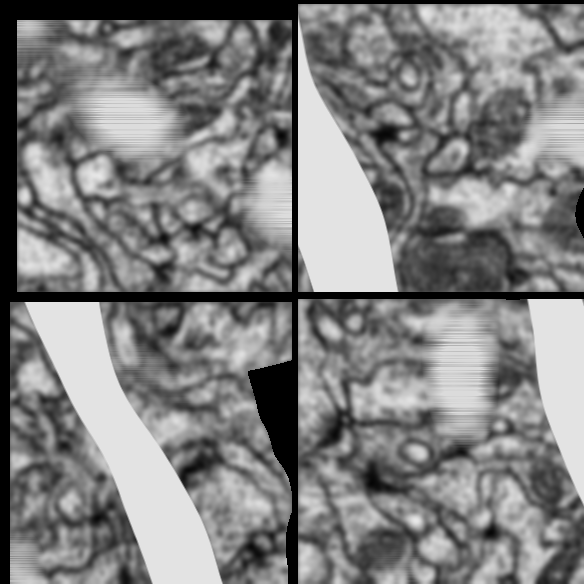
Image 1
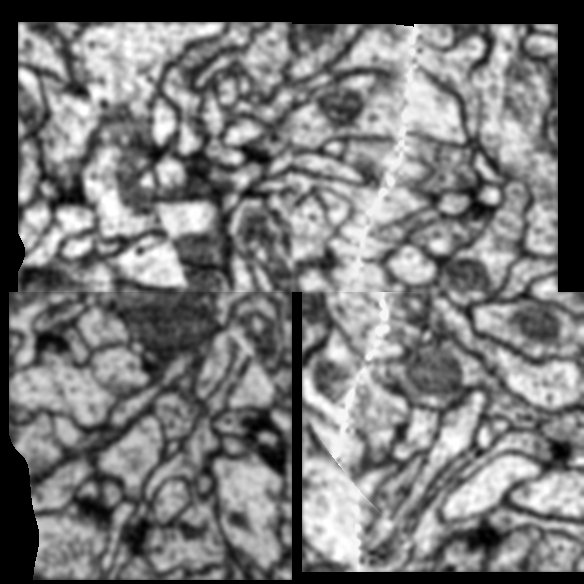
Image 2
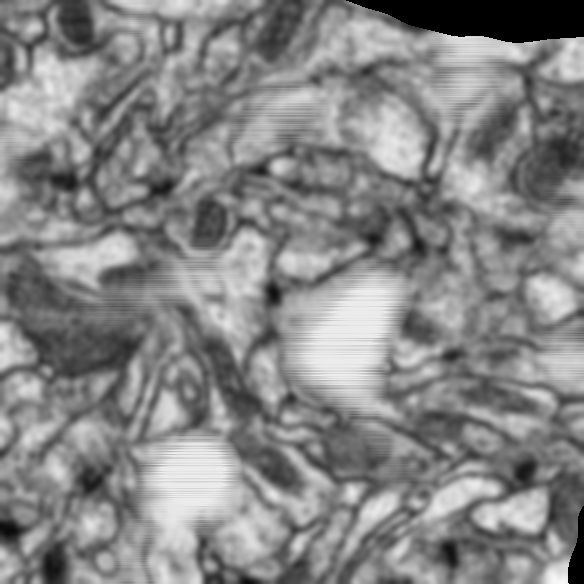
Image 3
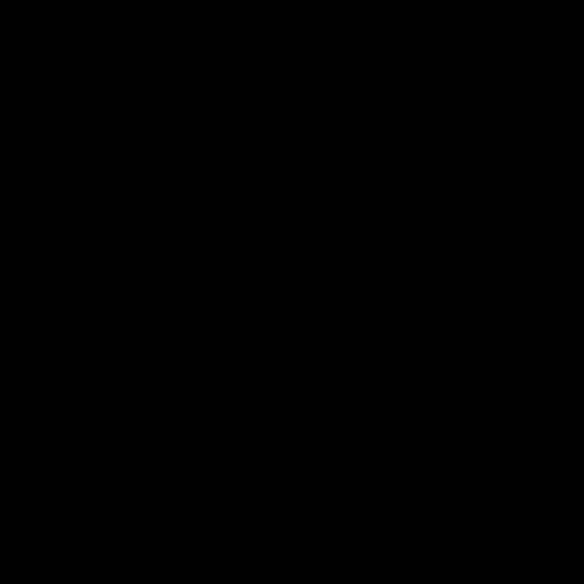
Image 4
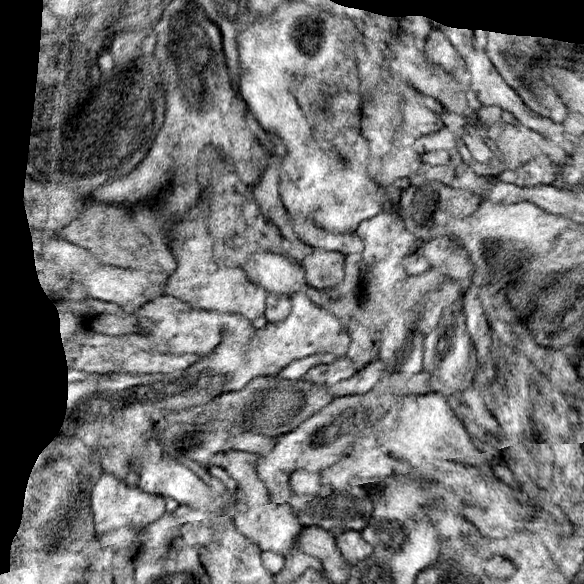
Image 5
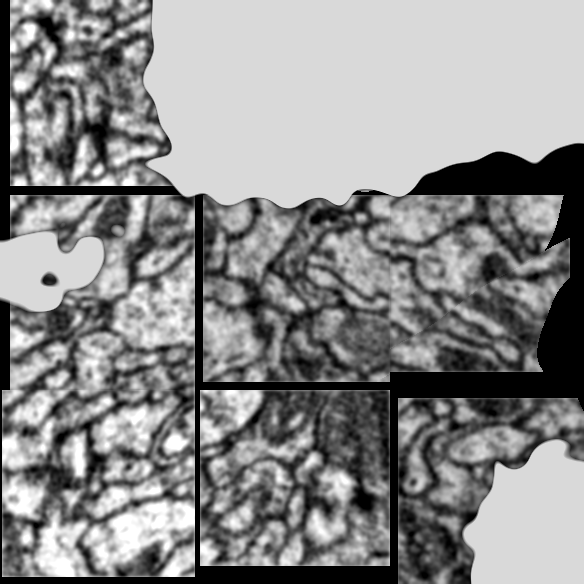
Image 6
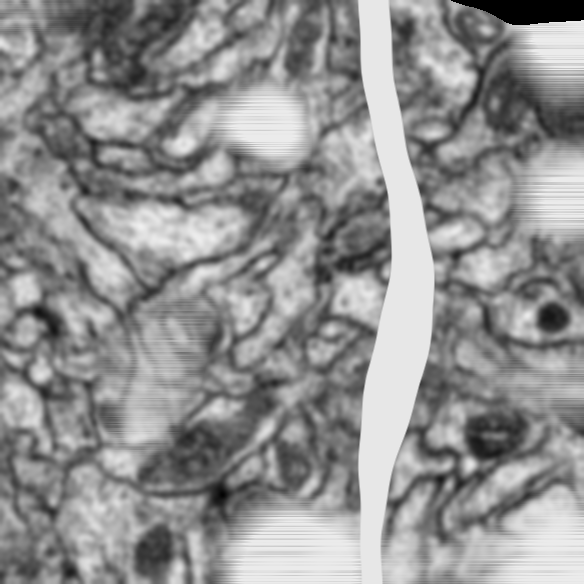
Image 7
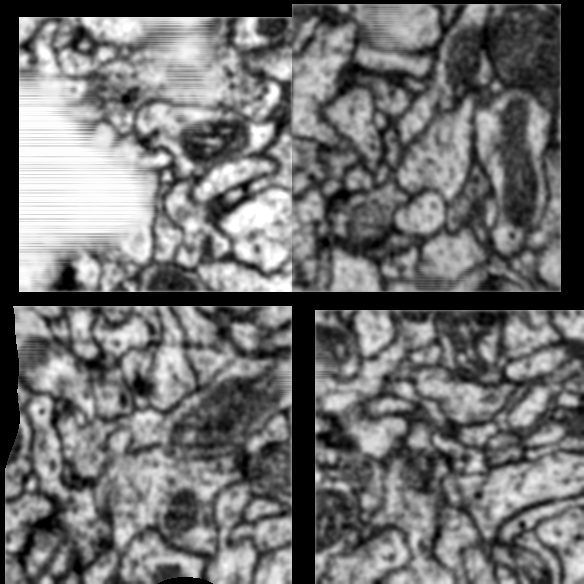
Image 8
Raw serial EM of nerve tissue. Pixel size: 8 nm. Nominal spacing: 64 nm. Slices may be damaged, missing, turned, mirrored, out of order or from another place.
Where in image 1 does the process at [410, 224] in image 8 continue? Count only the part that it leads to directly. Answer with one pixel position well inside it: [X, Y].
[439, 548]

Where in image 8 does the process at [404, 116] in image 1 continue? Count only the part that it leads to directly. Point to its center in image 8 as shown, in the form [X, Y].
[467, 403]

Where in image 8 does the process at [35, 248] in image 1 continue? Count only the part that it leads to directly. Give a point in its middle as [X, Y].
[234, 173]

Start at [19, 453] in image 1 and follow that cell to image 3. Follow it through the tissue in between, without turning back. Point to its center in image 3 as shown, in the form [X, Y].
[173, 566]

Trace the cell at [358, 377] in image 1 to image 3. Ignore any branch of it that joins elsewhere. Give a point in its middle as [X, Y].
[438, 98]

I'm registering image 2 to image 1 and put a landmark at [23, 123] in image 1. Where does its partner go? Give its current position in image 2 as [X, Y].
[491, 372]

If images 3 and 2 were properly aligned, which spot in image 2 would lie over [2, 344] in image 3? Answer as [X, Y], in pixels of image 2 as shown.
[96, 324]

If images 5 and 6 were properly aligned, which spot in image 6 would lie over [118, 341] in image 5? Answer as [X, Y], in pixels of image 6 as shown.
[562, 270]

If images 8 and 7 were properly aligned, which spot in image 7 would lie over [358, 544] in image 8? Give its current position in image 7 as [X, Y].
[2, 266]

